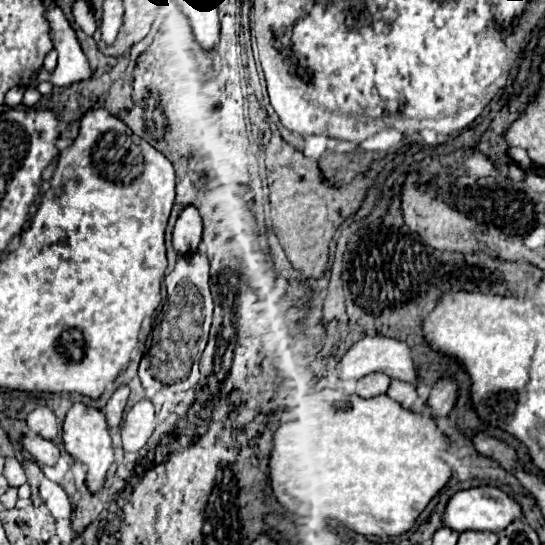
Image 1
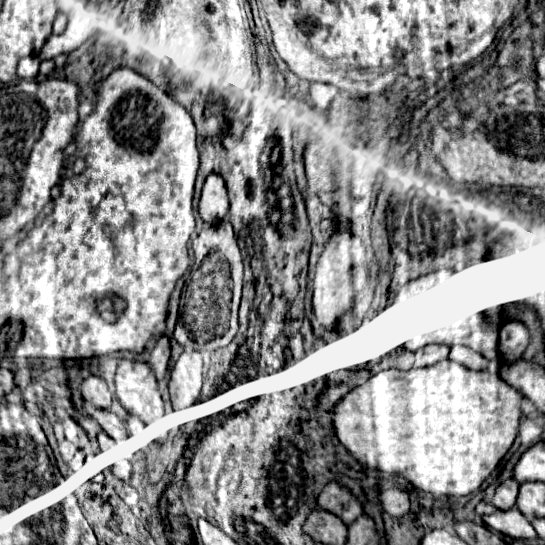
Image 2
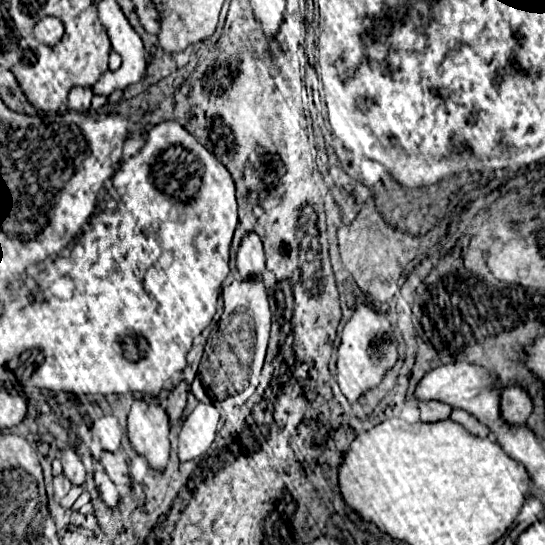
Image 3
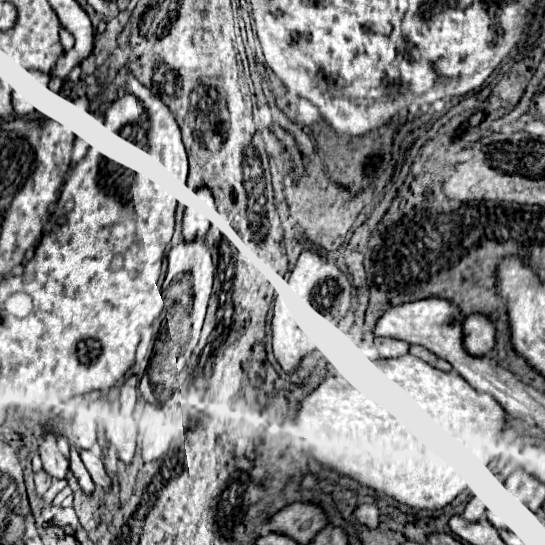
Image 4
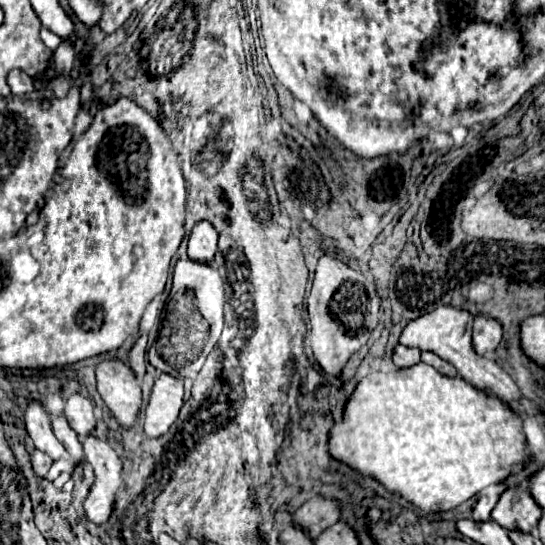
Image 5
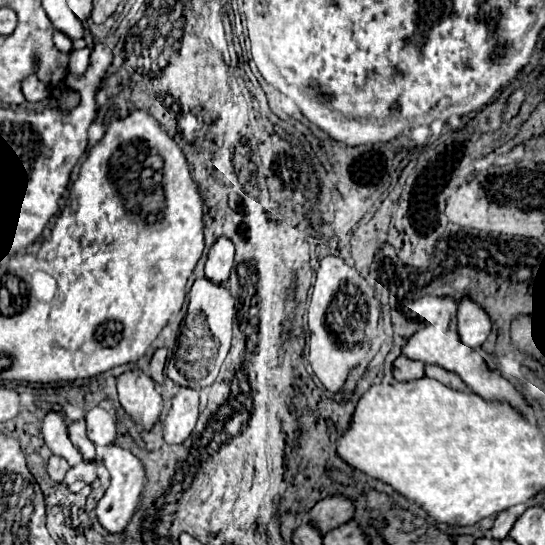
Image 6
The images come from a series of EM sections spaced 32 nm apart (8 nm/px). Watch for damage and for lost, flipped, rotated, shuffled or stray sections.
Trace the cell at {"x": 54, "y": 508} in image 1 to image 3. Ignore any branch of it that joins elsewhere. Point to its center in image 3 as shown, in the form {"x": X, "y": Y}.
{"x": 108, "y": 491}

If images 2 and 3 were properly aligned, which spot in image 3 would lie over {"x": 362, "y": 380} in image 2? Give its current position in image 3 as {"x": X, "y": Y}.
{"x": 367, "y": 425}

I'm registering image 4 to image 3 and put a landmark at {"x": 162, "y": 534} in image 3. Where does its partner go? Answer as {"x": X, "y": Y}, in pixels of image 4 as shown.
{"x": 132, "y": 533}

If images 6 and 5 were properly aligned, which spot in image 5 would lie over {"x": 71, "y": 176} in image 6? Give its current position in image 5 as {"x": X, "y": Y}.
{"x": 60, "y": 163}

